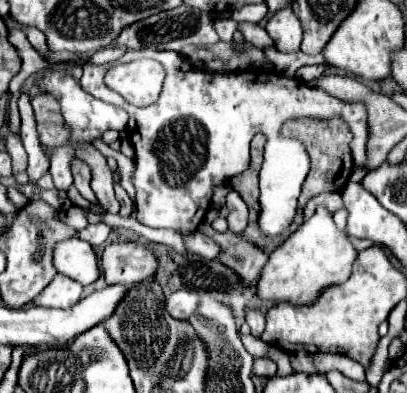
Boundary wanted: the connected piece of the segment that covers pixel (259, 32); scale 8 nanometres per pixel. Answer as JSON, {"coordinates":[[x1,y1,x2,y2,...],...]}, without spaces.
{"coordinates":[[240,24,240,32,258,50,266,50,268,46,274,46,274,42,270,40,268,32,260,24]]}

